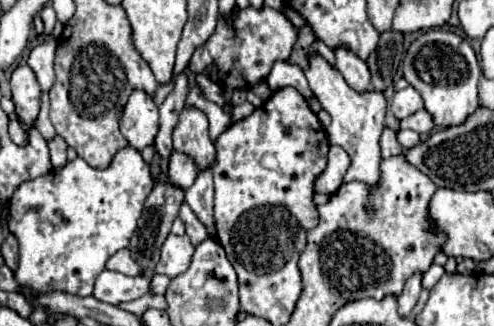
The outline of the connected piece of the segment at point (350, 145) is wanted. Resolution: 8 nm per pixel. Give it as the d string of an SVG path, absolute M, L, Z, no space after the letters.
M311 56L309 58L309 70L305 70L305 76L309 80L311 92L319 98L321 106L331 114L333 122L327 128L327 140L331 144L339 144L351 158L351 166L343 178L343 182L363 182L371 188L379 182L379 164L381 164L381 152L379 152L379 138L385 128L385 96L383 92L367 90L363 94L355 92L339 74L339 70L331 68L323 56Z

